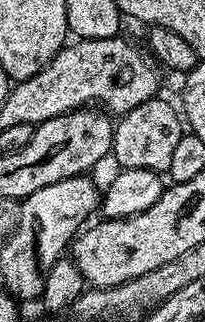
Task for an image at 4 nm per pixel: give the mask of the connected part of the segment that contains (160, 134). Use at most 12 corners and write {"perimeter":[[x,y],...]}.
{"perimeter":[[155,97],[115,122],[119,168],[169,172],[184,134]]}

